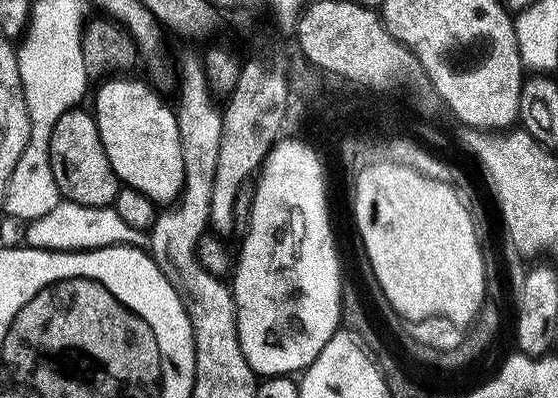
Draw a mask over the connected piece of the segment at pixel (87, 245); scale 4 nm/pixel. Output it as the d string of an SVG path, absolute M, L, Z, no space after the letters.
M68 200L53 207L49 215L30 222L26 229L26 244L32 249L45 249L48 253L90 253L96 249L116 247L146 250L149 245L148 234L133 231L133 227L126 225L121 215L117 215L115 208L85 207Z

